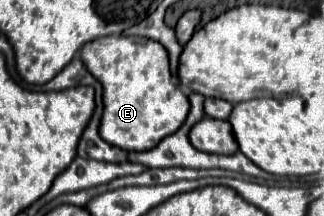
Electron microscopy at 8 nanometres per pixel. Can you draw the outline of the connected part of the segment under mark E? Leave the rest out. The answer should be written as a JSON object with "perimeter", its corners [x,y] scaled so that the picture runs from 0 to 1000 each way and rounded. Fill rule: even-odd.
{"perimeter":[[[306,171],[256,208],[250,282],[318,394],[324,495],[306,625],[336,671],[386,699],[454,699],[565,579],[583,505],[577,440],[534,375],[497,199],[441,171]]]}

